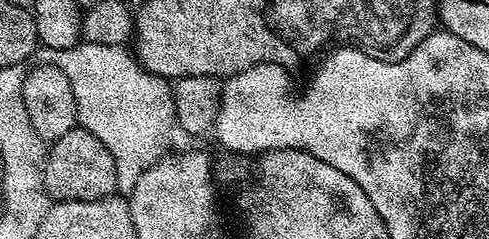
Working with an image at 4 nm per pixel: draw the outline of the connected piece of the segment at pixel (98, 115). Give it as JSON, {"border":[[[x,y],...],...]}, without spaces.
{"border":[[[84,41],[69,49],[51,50],[50,61],[56,65],[58,71],[62,71],[62,75],[66,75],[70,91],[74,91],[79,128],[94,135],[94,139],[98,139],[98,143],[102,143],[102,147],[110,151],[116,168],[117,190],[124,195],[131,194],[134,183],[138,183],[138,179],[142,179],[149,167],[169,152],[172,129],[174,133],[177,128],[169,78],[147,73],[123,45],[98,45]]]}

